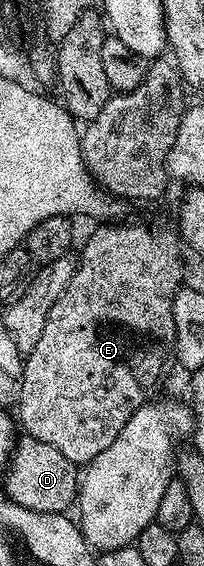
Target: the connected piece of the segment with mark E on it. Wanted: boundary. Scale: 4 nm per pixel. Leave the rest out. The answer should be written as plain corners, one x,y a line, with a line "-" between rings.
115,221
110,225
99,225
95,232
87,239
87,244
83,247
83,252
77,255
77,262
75,265
75,272
69,281
69,285
65,289
65,293
61,293
61,297
57,297
57,301
53,305
53,309
49,309
49,317
45,321
45,330
41,332
41,337
37,340
37,345
33,345
33,349
26,352
25,362
23,365
23,380
21,380
21,389
19,390
19,398
17,400
17,408
19,407
19,415
17,414
18,422
21,424
28,436
37,441
45,441
45,445
53,445
53,449
57,449
65,457
69,457
69,461
76,465
86,465
93,461
93,457
97,457
97,453
102,453
104,449
109,449
109,445
113,445
113,441
117,441
117,433
121,433
121,429
125,429
125,421
129,421
129,417
133,417
133,413
137,413
137,409
143,406
152,398
151,395
155,391
155,386
163,379
163,370
167,367
167,359
169,363
169,356
175,350
175,330
173,329
173,297
175,292
179,290
183,279
183,259
179,256
181,252
181,240
174,230
166,231
163,227
146,227
143,223
123,223
124,221

